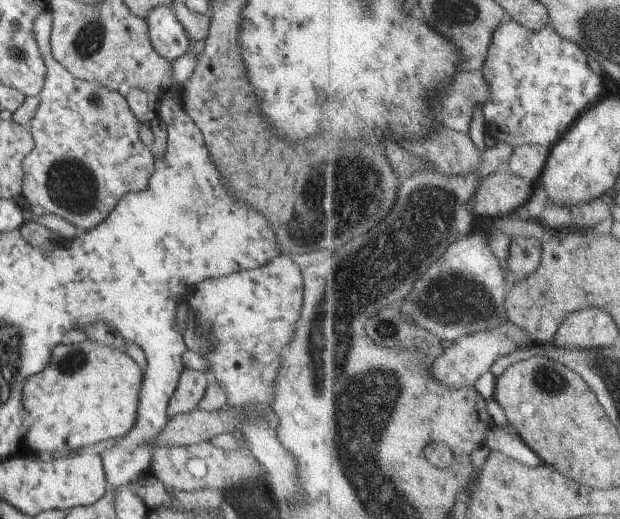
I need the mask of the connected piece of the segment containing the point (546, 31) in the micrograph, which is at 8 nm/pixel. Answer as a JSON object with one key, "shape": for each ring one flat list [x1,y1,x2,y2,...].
{"shape":[[511,17,493,32,490,54,482,71,492,86,491,96,484,105,487,130,498,143,508,142,519,151,528,144,548,147,557,145,568,134,572,124,580,118,580,114,590,104,594,104,604,90,600,74,590,68,588,56,584,54,580,44,560,34,552,24,542,30,532,30]]}

